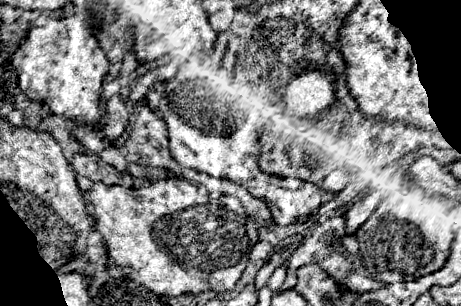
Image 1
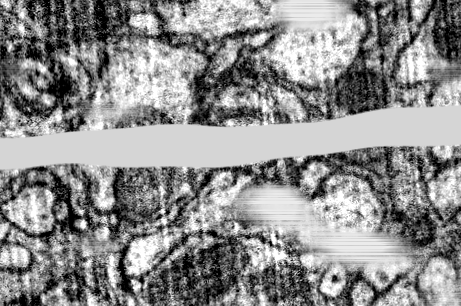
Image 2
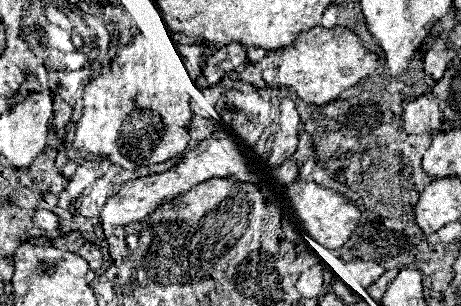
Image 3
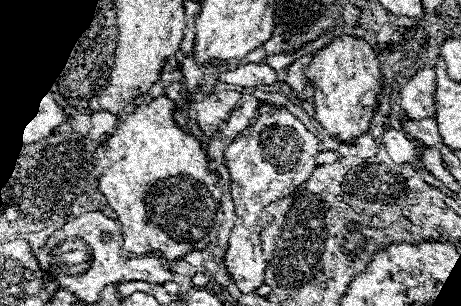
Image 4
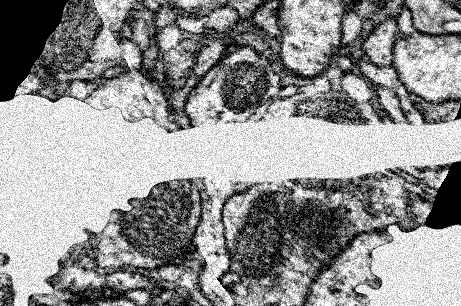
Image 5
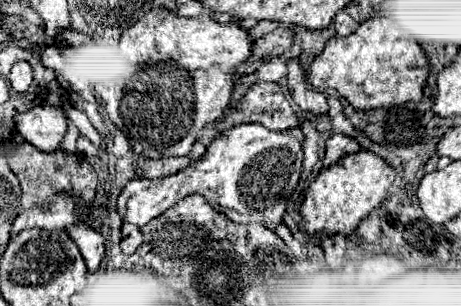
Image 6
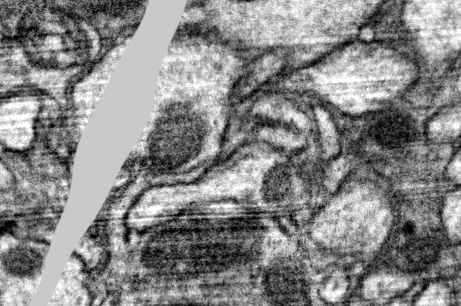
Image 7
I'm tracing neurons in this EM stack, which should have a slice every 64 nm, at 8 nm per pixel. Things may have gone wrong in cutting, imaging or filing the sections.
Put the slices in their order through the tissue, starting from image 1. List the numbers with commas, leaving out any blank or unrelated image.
1, 6, 5, 4, 2, 7, 3

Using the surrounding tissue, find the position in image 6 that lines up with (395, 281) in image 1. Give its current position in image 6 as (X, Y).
(16, 237)

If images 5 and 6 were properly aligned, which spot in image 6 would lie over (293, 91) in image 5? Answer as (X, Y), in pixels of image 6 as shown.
(279, 233)

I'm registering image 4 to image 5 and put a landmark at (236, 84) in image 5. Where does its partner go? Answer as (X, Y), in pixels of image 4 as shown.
(275, 140)

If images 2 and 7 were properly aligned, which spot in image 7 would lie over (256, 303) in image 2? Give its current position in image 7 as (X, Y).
(252, 288)

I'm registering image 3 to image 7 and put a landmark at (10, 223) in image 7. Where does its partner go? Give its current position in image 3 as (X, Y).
(33, 236)

